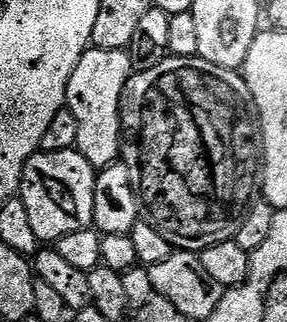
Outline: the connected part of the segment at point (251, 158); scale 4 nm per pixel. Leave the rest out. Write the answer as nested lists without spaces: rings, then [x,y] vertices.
[[[168,54],[164,60],[158,62],[153,69],[133,74],[126,82],[124,93],[120,99],[120,115],[126,125],[127,141],[122,152],[122,162],[130,170],[132,184],[136,187],[142,212],[163,236],[172,241],[173,249],[181,252],[195,252],[199,254],[210,246],[218,246],[218,242],[234,240],[238,230],[242,230],[242,222],[246,222],[248,209],[252,207],[262,188],[262,173],[264,171],[264,139],[260,129],[260,115],[256,103],[239,71],[231,72],[222,66],[214,66],[214,62],[206,62],[201,56],[173,56]]]

